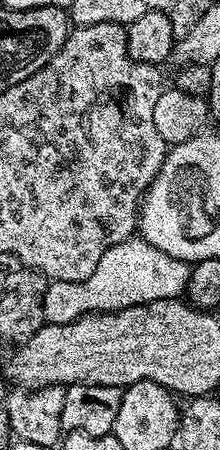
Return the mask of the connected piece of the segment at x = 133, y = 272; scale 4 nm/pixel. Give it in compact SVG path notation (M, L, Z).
M141 237L126 239L105 251L97 268L85 281L52 280L43 298L44 318L50 323L65 324L83 315L96 314L102 308L119 311L133 304L146 303L149 299L180 298L186 292L191 268L190 264L169 257L163 250L153 249L153 245Z

